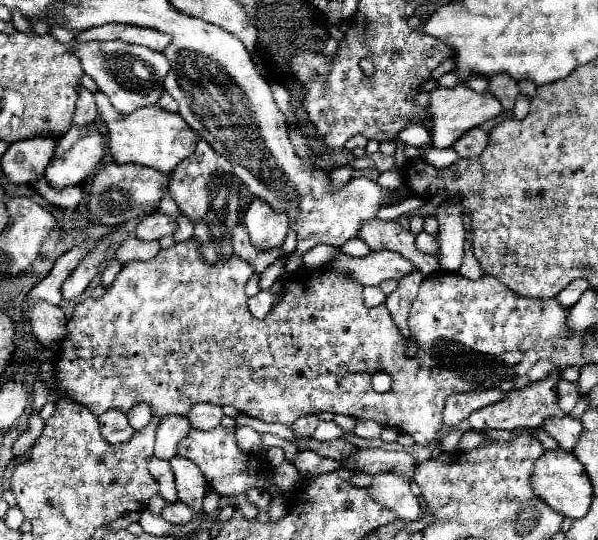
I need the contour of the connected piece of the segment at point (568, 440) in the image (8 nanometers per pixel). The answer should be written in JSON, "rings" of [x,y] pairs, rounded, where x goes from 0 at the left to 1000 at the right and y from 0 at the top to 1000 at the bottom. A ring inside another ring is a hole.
{"rings":[[[946,769],[946,772],[940,772],[940,776],[916,776],[916,780],[906,787],[906,794],[910,794],[920,809],[926,809],[943,835],[957,835],[957,831],[963,828],[967,813],[970,813],[973,783],[970,783],[967,776],[960,776],[960,772],[953,772],[953,769]]]}

